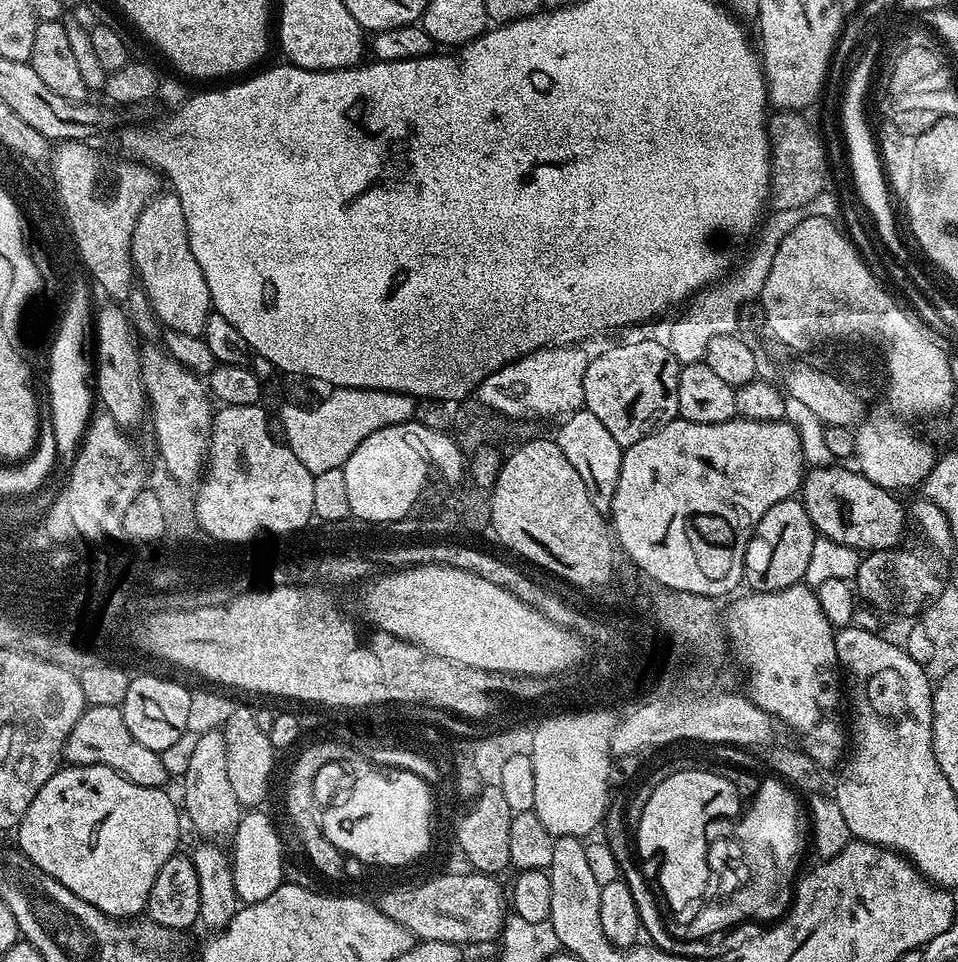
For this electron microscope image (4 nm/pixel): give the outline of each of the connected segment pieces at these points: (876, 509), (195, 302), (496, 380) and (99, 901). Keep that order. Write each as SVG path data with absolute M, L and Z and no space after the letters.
M832 466L836 468L816 468L807 473L802 481L802 499L804 501L804 509L806 510L806 514L810 514L810 522L815 526L817 533L819 535L825 536L826 538L830 538L834 542L842 542L846 546L850 546L851 548L855 548L857 550L879 550L882 548L894 548L897 547L901 543L900 540L904 536L904 516L906 520L906 508L899 504L898 501L895 500L893 493L889 491L887 488L883 488L882 486L878 486L874 482L870 482L865 478L859 470L853 470L851 467L848 469L848 466Z
M175 194L160 195L153 195L134 226L132 262L159 323L183 334L199 336L213 311L210 290L206 286L202 266L198 266L198 258L194 258L190 250L182 202Z
M580 346L539 348L537 352L526 354L522 359L504 364L498 370L494 370L494 374L486 377L476 389L475 399L481 400L486 406L490 406L492 411L500 412L505 418L512 420L541 422L540 420L548 420L551 416L561 415L560 417L563 417L565 414L571 414L584 403L584 379L586 378L586 366L590 359L589 353L584 353L584 350Z
M101 764L61 767L50 782L38 790L34 802L30 802L30 810L26 810L20 819L19 851L29 856L43 872L50 874L50 878L62 882L66 890L78 894L78 898L90 902L90 906L102 910L107 916L139 917L136 915L145 911L150 886L154 886L158 870L162 870L168 859L178 852L176 843L180 840L182 816L177 801L175 804L166 793L164 788L138 786Z

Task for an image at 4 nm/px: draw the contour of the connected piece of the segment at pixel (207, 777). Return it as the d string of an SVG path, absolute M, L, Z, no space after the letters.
M223 731L200 733L195 751L191 754L190 763L182 777L182 783L184 783L182 808L186 813L187 823L189 820L204 835L201 837L205 841L231 841L238 830L242 805L238 802L238 798L234 798L234 789L230 787L230 773L226 771L226 738Z

